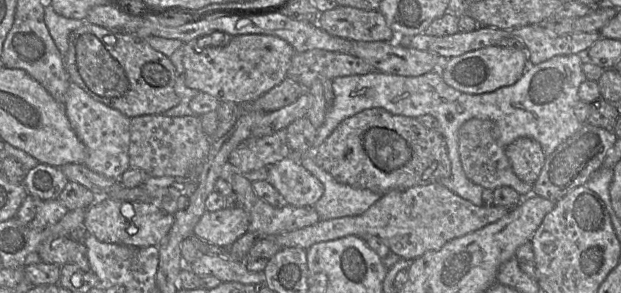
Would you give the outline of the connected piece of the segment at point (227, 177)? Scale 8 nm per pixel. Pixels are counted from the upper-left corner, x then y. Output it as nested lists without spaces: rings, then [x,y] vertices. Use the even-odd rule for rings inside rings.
[[[226,163],[220,174],[221,178],[225,180],[233,189],[237,196],[238,204],[241,205],[247,212],[250,222],[247,231],[266,235],[266,237],[275,237],[276,235],[302,229],[316,224],[320,221],[318,213],[314,207],[294,207],[287,204],[279,206],[272,206],[263,201],[257,196],[252,183],[244,177],[244,174],[230,163]]]

